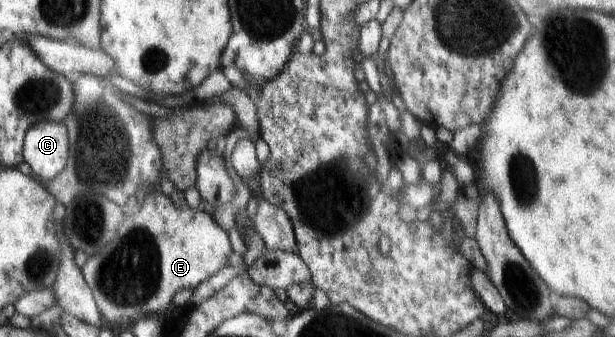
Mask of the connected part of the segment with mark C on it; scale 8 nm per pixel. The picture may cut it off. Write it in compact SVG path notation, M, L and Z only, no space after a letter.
M62 122L38 123L26 133L23 159L36 179L54 180L64 168L70 155L70 136Z

